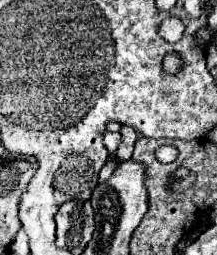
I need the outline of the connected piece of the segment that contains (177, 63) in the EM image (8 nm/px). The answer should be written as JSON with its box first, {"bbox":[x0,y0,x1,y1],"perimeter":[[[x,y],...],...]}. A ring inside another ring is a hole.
{"bbox":[163,53,182,75],"perimeter":[[[169,53],[163,60],[163,68],[165,72],[171,75],[179,74],[182,71],[182,60],[179,55]]]}

